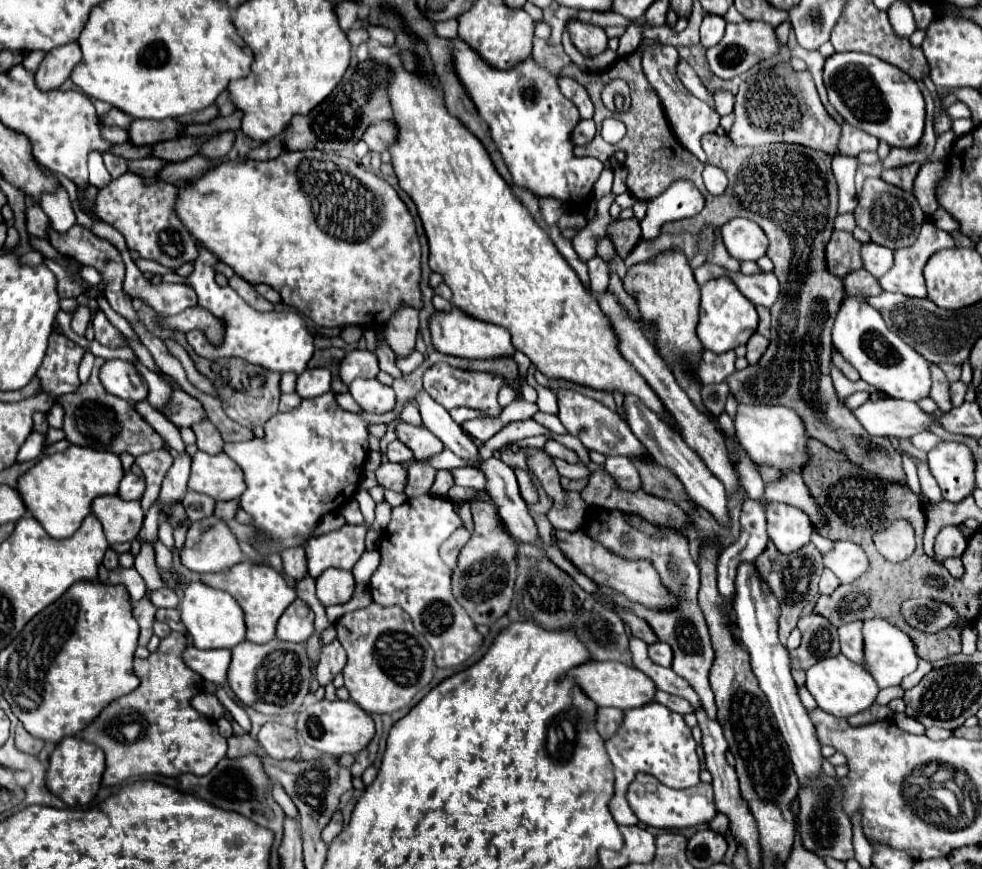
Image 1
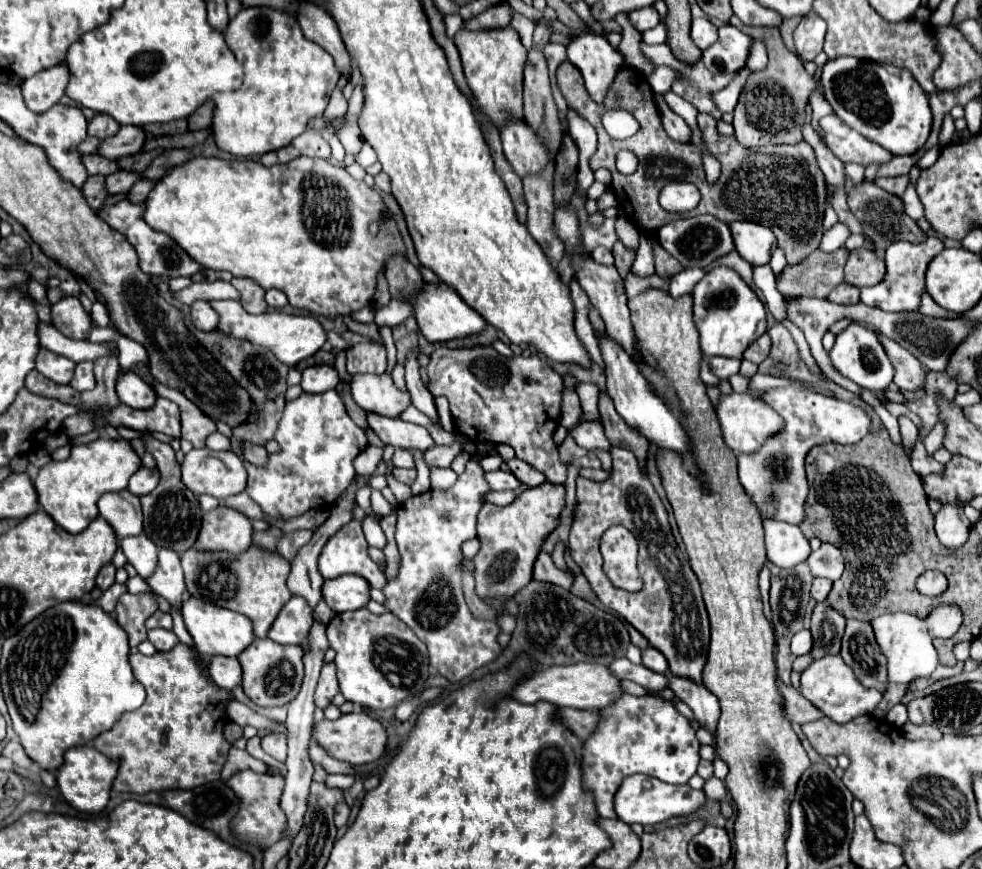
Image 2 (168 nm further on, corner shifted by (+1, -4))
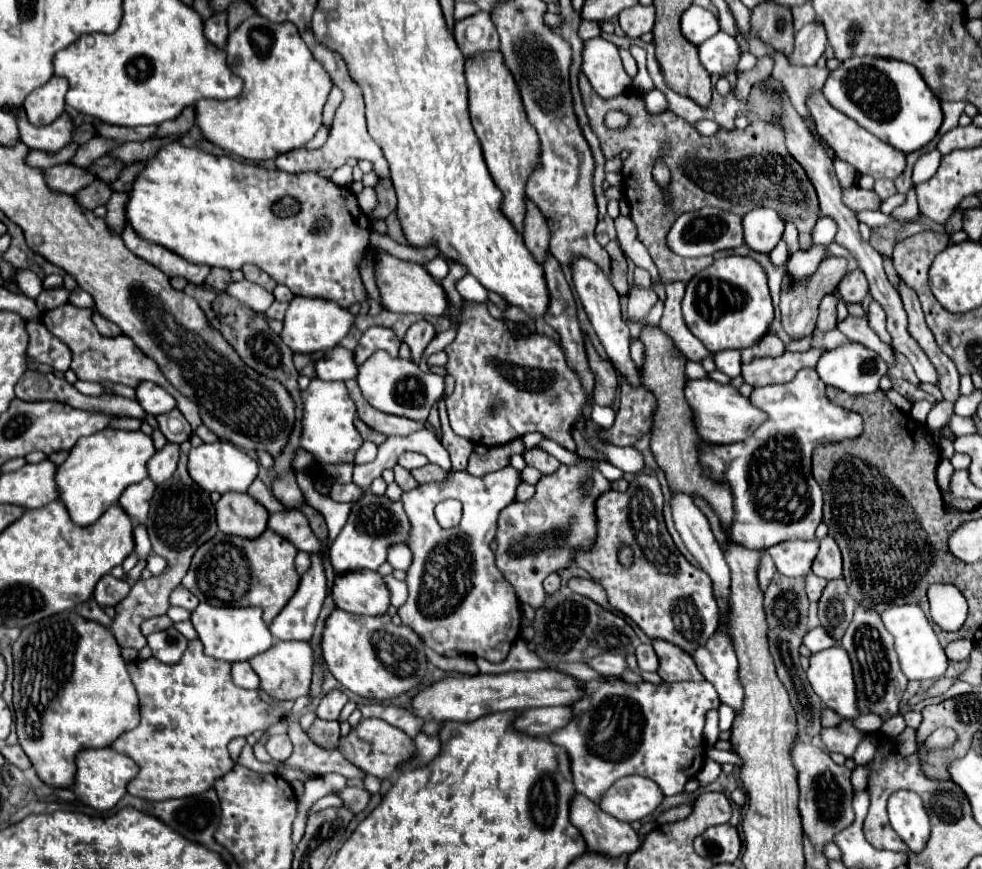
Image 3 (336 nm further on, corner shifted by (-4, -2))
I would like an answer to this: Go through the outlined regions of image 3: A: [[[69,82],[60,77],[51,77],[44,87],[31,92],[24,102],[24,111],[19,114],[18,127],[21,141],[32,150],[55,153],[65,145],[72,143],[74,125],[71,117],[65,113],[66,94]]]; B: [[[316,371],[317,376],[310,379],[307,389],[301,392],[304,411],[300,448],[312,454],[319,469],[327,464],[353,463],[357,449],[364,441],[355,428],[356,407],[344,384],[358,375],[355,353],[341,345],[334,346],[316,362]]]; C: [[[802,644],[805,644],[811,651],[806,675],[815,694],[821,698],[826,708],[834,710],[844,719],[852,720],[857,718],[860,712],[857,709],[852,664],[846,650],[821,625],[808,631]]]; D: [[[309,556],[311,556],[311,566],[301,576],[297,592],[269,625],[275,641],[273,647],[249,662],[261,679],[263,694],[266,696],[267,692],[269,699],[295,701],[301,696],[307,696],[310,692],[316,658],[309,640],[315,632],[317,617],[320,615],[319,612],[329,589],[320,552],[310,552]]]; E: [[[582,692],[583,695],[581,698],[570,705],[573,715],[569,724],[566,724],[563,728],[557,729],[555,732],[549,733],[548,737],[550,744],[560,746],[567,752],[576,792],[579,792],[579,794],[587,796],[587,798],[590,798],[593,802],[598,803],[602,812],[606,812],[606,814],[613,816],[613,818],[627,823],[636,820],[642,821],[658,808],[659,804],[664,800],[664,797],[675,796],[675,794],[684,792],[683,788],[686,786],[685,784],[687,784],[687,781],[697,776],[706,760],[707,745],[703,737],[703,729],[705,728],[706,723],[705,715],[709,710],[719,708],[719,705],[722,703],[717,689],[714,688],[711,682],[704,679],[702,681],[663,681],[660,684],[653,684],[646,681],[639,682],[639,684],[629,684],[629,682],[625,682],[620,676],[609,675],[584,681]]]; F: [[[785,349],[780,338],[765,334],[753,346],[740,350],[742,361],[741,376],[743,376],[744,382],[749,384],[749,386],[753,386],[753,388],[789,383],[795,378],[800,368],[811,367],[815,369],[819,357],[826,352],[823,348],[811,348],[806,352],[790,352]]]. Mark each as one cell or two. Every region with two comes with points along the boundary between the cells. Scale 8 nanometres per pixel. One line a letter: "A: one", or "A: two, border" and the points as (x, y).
A: two, border (64, 112), (44, 126), (34, 125), (22, 113)
B: two, border (315, 377), (329, 380), (343, 382)
C: two, border (838, 644), (824, 649), (811, 653)
D: two, border (275, 642), (277, 640), (303, 640), (309, 642)
E: two, border (664, 796), (650, 779), (634, 774), (625, 775), (614, 781), (604, 790), (598, 803)
F: two, border (785, 350), (779, 355), (757, 357), (742, 364)

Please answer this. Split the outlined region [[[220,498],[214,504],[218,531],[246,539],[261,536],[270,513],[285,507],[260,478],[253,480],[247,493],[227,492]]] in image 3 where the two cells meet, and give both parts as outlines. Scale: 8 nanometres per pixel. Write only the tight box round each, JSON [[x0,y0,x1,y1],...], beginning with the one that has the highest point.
[[247,478,285,513],[214,492,269,539]]

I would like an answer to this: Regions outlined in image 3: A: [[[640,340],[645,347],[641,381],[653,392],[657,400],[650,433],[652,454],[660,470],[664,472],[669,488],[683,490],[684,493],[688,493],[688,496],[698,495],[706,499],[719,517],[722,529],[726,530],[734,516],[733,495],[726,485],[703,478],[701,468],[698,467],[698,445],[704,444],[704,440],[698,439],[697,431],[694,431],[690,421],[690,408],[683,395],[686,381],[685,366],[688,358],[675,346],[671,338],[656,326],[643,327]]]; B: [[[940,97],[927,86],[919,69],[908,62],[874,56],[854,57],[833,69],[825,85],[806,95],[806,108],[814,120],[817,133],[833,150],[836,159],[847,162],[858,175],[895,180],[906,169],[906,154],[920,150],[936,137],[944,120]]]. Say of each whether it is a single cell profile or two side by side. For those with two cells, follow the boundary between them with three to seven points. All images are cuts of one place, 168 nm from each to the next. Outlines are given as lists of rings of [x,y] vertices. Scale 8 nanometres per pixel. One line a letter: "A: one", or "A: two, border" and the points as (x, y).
A: one
B: two, border (823, 88), (824, 97), (836, 109), (842, 111), (876, 137), (900, 149), (905, 154)

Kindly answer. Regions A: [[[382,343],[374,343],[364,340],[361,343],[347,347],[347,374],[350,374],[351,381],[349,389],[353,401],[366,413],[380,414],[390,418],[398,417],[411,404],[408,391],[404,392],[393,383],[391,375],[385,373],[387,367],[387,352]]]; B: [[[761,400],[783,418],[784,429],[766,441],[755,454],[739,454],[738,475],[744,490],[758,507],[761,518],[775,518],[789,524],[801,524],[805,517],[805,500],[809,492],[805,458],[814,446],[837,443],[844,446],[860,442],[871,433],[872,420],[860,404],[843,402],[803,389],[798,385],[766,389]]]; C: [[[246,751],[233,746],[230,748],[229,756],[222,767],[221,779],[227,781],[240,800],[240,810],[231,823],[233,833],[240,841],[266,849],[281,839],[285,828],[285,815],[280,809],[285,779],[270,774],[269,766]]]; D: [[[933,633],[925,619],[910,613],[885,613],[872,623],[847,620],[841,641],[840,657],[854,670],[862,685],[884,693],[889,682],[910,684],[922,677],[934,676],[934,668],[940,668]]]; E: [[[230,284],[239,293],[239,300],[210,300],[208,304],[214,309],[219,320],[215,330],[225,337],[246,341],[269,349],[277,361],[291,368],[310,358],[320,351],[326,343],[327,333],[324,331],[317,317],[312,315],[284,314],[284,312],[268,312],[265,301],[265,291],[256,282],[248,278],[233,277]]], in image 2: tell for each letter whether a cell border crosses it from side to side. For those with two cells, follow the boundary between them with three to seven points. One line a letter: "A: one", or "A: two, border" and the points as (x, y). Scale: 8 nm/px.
A: two, border (385, 373), (358, 373), (351, 377)
B: one
C: two, border (267, 771), (257, 772), (251, 769), (243, 769), (237, 771), (226, 780)
D: two, border (871, 623), (875, 642), (886, 662), (886, 679), (888, 683)
E: two, border (239, 300), (249, 313), (257, 314), (266, 311)

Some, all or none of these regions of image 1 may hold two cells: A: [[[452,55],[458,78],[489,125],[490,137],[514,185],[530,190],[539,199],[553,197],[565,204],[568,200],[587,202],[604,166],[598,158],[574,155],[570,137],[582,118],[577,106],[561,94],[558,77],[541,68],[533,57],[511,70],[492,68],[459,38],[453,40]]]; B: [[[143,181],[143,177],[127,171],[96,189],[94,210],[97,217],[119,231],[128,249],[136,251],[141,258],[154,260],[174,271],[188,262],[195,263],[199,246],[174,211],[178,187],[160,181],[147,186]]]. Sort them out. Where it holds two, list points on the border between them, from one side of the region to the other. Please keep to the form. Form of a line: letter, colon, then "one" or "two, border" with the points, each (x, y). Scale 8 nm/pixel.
A: one
B: one

